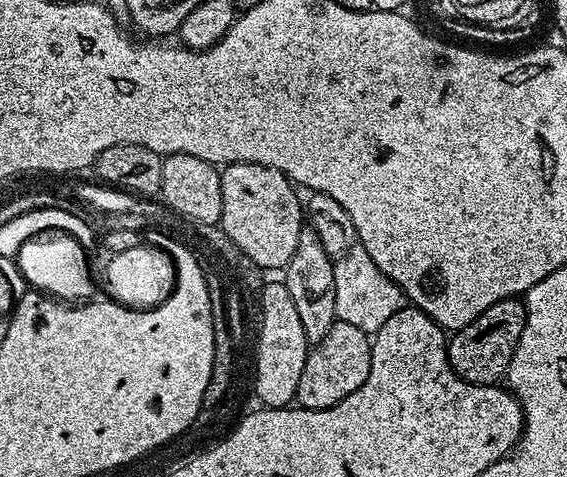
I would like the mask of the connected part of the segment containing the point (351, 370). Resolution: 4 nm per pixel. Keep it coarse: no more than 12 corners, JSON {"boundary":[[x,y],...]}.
{"boundary":[[338,320],[310,347],[296,403],[323,410],[371,374],[370,333]]}

